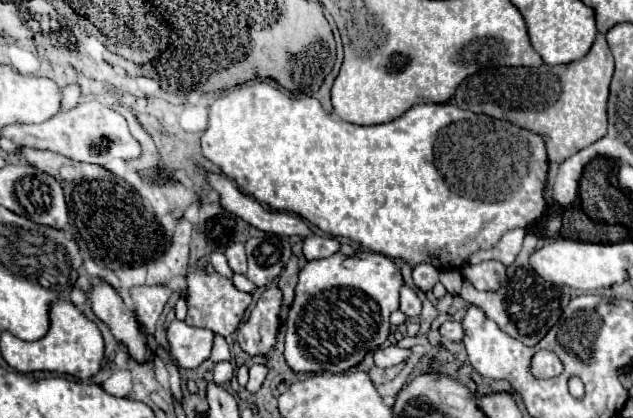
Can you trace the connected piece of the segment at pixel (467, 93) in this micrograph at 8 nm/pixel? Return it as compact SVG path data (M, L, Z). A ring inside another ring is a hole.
M598 34L590 52L582 60L570 64L480 70L458 86L454 102L462 110L508 120L520 128L540 134L546 142L548 158L560 164L606 134L606 102L612 72L612 52L604 34Z

